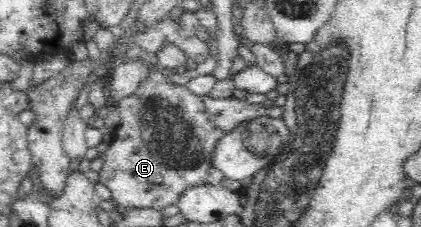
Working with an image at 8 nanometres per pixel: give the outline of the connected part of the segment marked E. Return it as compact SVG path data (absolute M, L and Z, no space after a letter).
M154 73L140 85L134 95L121 99L114 105L120 112L121 122L114 129L112 141L101 156L103 163L99 171L99 183L110 189L110 203L128 210L152 208L158 211L167 205L176 204L186 189L206 184L217 141L242 122L266 116L267 110L262 104L248 103L234 96L213 98L210 94L194 95L186 86L168 82L168 77L161 73Z

